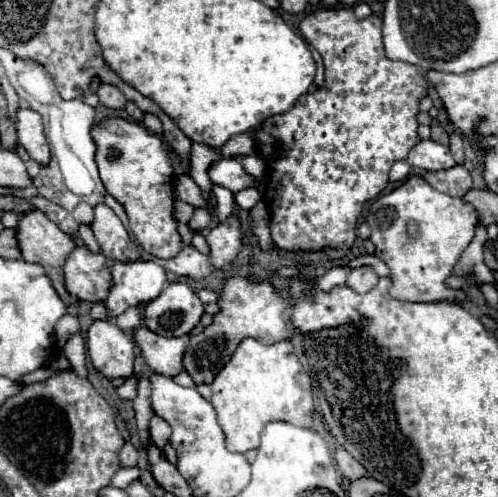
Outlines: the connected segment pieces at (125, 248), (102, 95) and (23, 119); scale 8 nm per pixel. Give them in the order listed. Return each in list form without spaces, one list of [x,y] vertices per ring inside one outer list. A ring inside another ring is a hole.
[[[100,203],[94,207],[94,221],[90,223],[90,227],[104,255],[108,255],[114,261],[138,259],[138,245],[128,237],[122,221],[114,215],[114,211],[108,205]]]
[[[100,83],[96,95],[98,95],[100,103],[104,103],[110,109],[122,109],[126,105],[126,97],[122,95],[122,91],[110,83]]]
[[[18,109],[16,111],[16,133],[18,143],[28,151],[32,159],[36,159],[40,165],[48,163],[50,149],[42,127],[42,117],[34,109]]]

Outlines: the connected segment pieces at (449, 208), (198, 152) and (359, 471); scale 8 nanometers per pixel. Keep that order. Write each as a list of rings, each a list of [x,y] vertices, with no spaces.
[[[412,175],[400,187],[396,187],[388,195],[378,197],[372,203],[366,223],[372,231],[370,241],[376,245],[374,255],[392,269],[392,289],[390,289],[392,297],[402,299],[402,301],[420,301],[420,303],[466,299],[466,295],[462,291],[448,289],[444,285],[444,281],[446,281],[446,277],[452,275],[452,267],[456,265],[458,257],[462,255],[462,251],[468,247],[468,243],[474,237],[478,215],[476,215],[476,211],[472,211],[470,203],[464,203],[460,197],[450,197],[446,193],[440,193],[434,187],[430,187],[424,181],[424,177]]]
[[[192,143],[190,147],[190,167],[192,167],[192,179],[200,185],[202,195],[205,200],[209,198],[212,181],[208,177],[208,167],[220,159],[218,151],[202,145],[202,143]]]
[[[338,447],[336,453],[334,453],[334,459],[336,459],[336,463],[338,463],[338,471],[340,471],[344,477],[348,477],[350,481],[368,477],[368,471],[366,471],[346,449]]]

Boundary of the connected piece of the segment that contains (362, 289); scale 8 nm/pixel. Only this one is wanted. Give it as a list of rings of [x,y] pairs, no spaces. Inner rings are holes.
[[[372,267],[352,269],[348,275],[348,281],[346,281],[346,285],[350,289],[354,289],[356,293],[368,293],[376,283],[378,283],[378,275],[374,273]]]

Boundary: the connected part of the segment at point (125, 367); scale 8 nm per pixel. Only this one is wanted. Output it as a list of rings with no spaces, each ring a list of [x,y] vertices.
[[[94,321],[86,333],[92,365],[108,379],[132,377],[134,345],[122,329],[110,321]]]

